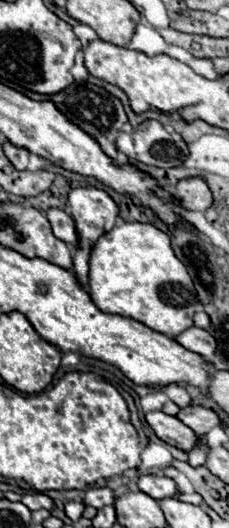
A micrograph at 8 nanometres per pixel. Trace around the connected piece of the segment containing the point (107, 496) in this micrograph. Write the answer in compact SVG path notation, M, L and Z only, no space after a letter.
M89 488L83 496L83 504L93 508L103 508L111 502L113 502L113 492L109 488Z

